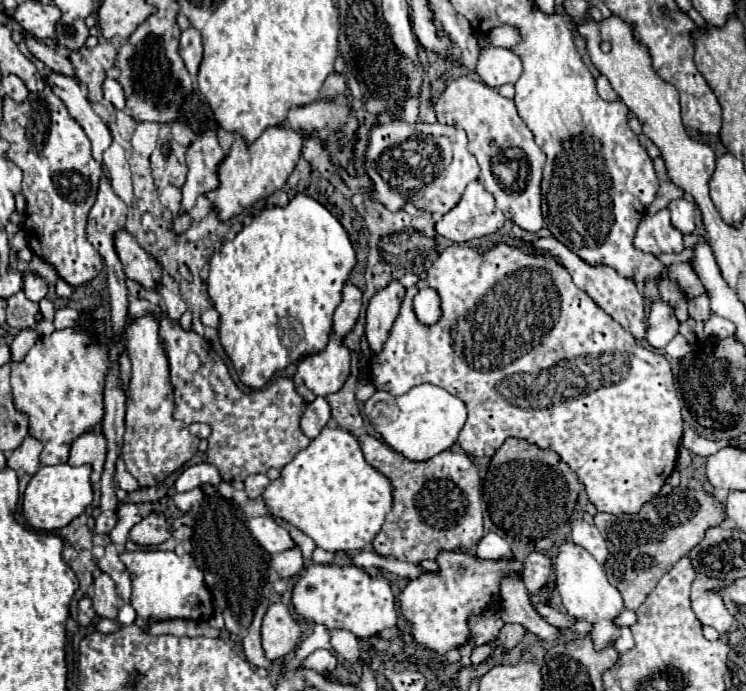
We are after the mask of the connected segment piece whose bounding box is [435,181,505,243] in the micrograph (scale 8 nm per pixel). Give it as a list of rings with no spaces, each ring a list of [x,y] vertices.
[[[479,183],[467,185],[461,201],[441,219],[435,229],[449,241],[465,243],[473,237],[495,233],[503,227],[503,213],[497,209],[493,195]]]

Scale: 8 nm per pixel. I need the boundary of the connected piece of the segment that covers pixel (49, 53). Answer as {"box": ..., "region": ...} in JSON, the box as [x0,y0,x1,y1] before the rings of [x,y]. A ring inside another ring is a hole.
{"box":[25,35,73,77],"region":[[[31,35],[25,37],[25,43],[27,43],[29,51],[39,61],[43,61],[53,73],[61,73],[65,77],[73,77],[73,65],[69,65],[69,57],[63,51],[57,51],[57,49],[51,49],[51,47],[43,45],[43,43],[37,43]]]}

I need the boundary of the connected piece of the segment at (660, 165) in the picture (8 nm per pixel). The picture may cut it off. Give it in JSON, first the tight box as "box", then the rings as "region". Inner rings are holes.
{"box":[647,157,683,215],"region":[[[661,157],[653,159],[653,165],[655,165],[655,173],[657,173],[657,177],[659,177],[659,191],[657,191],[655,201],[647,207],[647,213],[649,213],[649,215],[653,215],[653,213],[657,213],[659,209],[667,207],[673,199],[683,197],[683,191],[669,179],[663,159],[661,159]]]}

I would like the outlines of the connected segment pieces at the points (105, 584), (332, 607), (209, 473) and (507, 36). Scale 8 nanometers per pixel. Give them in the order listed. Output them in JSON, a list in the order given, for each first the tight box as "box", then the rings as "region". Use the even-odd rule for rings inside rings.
[{"box":[93,573,119,619],"region":[[[101,573],[93,581],[93,609],[99,617],[117,619],[119,611],[119,595],[115,591],[115,583],[109,575]]]},{"box":[293,565,397,639],"region":[[[313,565],[299,577],[293,587],[293,609],[301,617],[325,627],[343,627],[359,639],[379,635],[387,627],[397,625],[397,605],[393,585],[383,575],[369,575],[361,567]]]},{"box":[175,463,221,491],"region":[[[197,463],[179,475],[179,479],[175,481],[175,491],[191,491],[195,487],[201,487],[203,483],[211,483],[217,487],[221,481],[221,473],[215,465]]]},{"box":[489,25,519,49],"region":[[[503,25],[503,27],[497,27],[497,29],[493,29],[489,33],[489,43],[493,47],[505,47],[505,49],[509,49],[509,47],[513,47],[513,45],[519,43],[519,33],[513,27]]]}]

